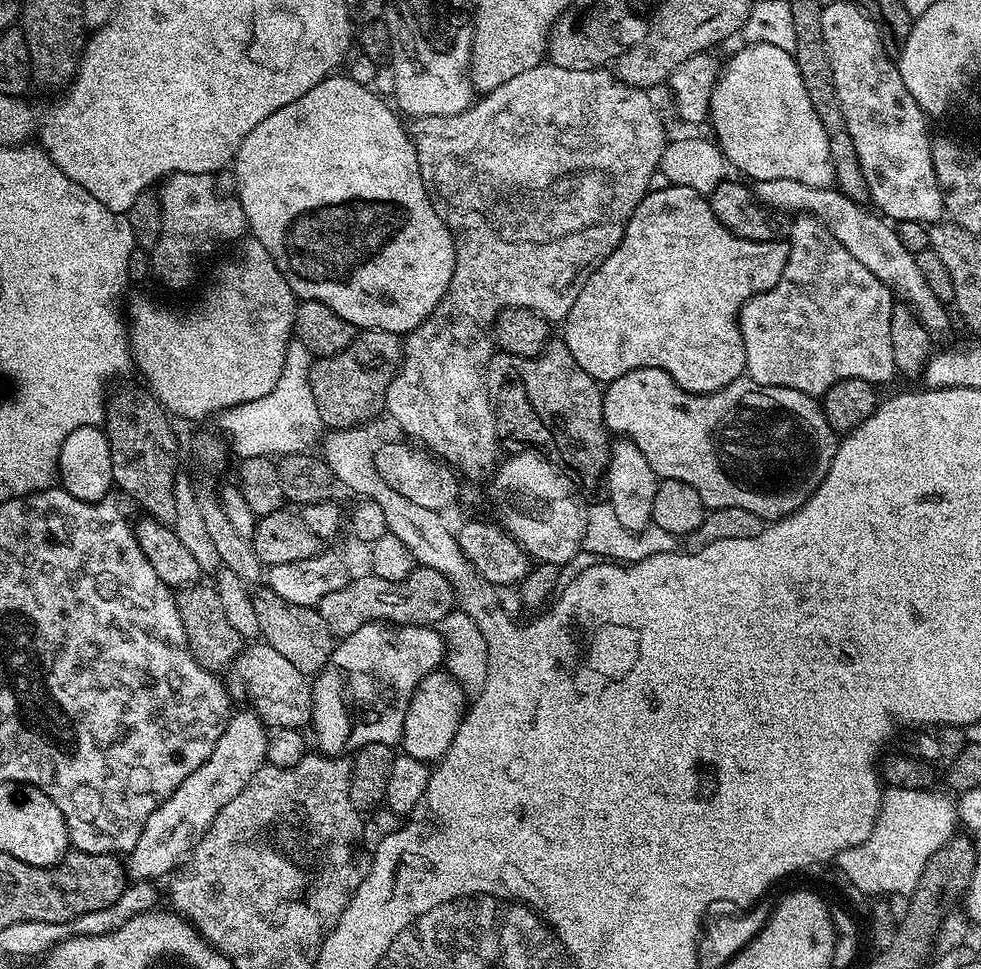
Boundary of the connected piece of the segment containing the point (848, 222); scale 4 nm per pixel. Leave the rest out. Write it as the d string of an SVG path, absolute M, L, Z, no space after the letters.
M766 178L757 180L754 184L757 200L765 204L767 208L773 208L776 212L789 214L807 214L815 220L821 220L827 226L834 238L881 280L885 286L891 288L893 293L903 303L909 304L917 314L917 317L933 334L944 332L948 328L948 312L945 301L939 300L926 286L926 278L922 278L922 270L918 270L916 253L906 250L898 238L895 227L883 215L875 211L867 212L865 205L846 198L835 187L819 188L818 186L806 186L802 182L794 182L794 178Z

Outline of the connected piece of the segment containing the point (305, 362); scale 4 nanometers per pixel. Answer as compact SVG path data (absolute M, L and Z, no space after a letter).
M289 340L284 373L282 378L278 378L278 386L274 386L274 390L266 394L266 398L258 398L254 402L246 402L242 406L234 406L219 413L219 431L230 441L231 451L235 455L237 452L237 457L281 458L292 452L307 452L312 448L316 435L318 440L322 432L318 406L314 402L314 390L310 388L313 359L312 353L306 350L306 346L302 346L300 340Z

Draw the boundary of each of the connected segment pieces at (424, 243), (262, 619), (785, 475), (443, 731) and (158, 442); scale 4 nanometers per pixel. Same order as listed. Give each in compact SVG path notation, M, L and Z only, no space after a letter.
M348 74L340 75L327 76L325 80L318 82L318 86L314 86L314 90L306 90L306 94L302 94L302 98L294 98L290 106L274 110L270 118L258 122L258 126L254 126L250 134L246 134L246 142L242 142L242 146L238 146L236 151L234 192L248 219L251 235L258 242L262 242L262 246L266 246L266 254L274 258L278 270L284 275L296 297L300 300L317 300L330 306L334 314L346 318L346 322L350 322L357 330L407 334L428 319L447 294L456 265L456 237L434 210L430 194L422 182L422 170L418 166L418 154L414 150L409 129L400 125L401 117L394 111L393 105L378 96L371 87L359 85L358 82L352 81Z
M271 594L257 595L254 599L254 610L258 613L258 626L263 643L278 650L304 676L315 677L328 665L332 657L334 637L326 626L322 614L316 608L294 606L282 598Z
M639 368L638 370L630 370L619 376L618 379L611 381L603 389L603 393L604 427L608 429L609 433L626 440L633 440L638 446L638 450L642 450L642 454L646 454L646 462L650 462L650 466L656 471L660 480L677 480L694 486L694 490L698 490L698 494L702 498L705 509L708 510L741 508L742 510L750 510L750 514L758 514L766 522L781 520L791 512L797 512L812 497L814 490L818 490L822 478L826 478L826 474L834 462L838 433L832 429L830 422L826 422L826 414L821 401L815 396L807 396L806 393L798 390L790 390L782 386L766 386L747 378L741 378L730 382L730 386L726 386L722 390L705 392L704 395L699 396L693 392L682 390L682 386L678 386L678 382L674 382L674 378L670 378L670 374L666 374L666 370Z
M437 670L426 674L416 687L406 714L402 741L403 755L413 756L425 762L440 761L450 750L450 742L454 742L454 734L458 734L458 726L464 721L465 711L464 688L449 672Z
M124 388L106 404L106 431L110 442L112 479L115 487L121 488L130 499L137 500L148 511L145 513L151 519L172 526L176 522L176 432L172 429L173 421L164 405L141 388Z

